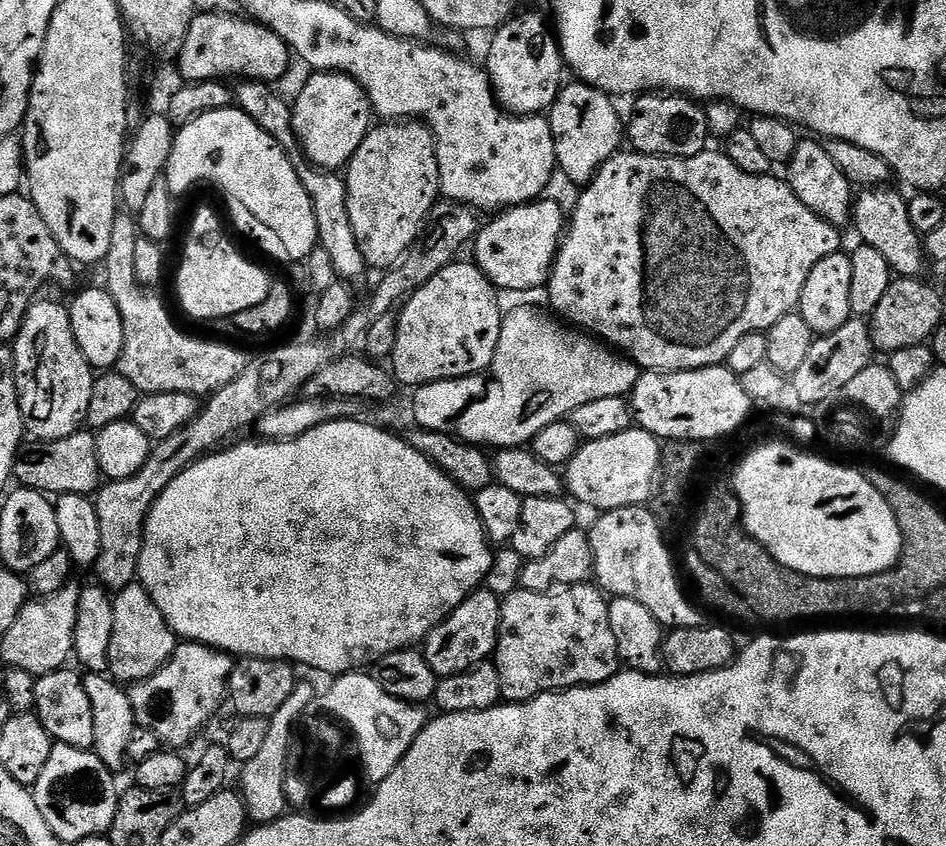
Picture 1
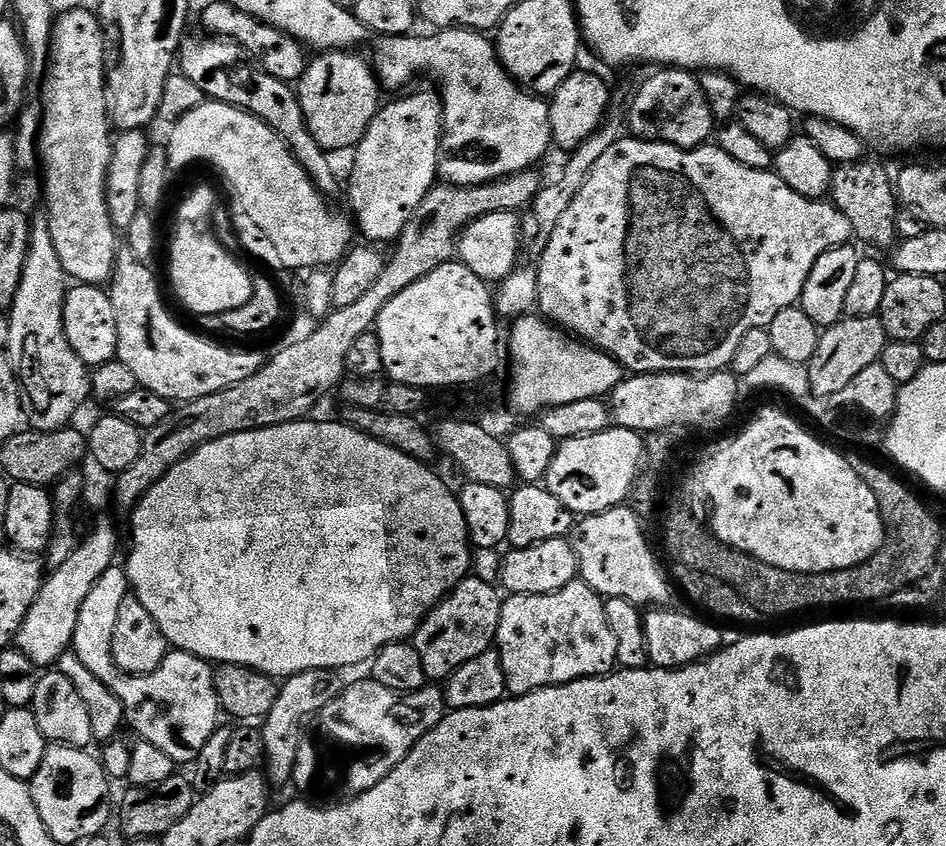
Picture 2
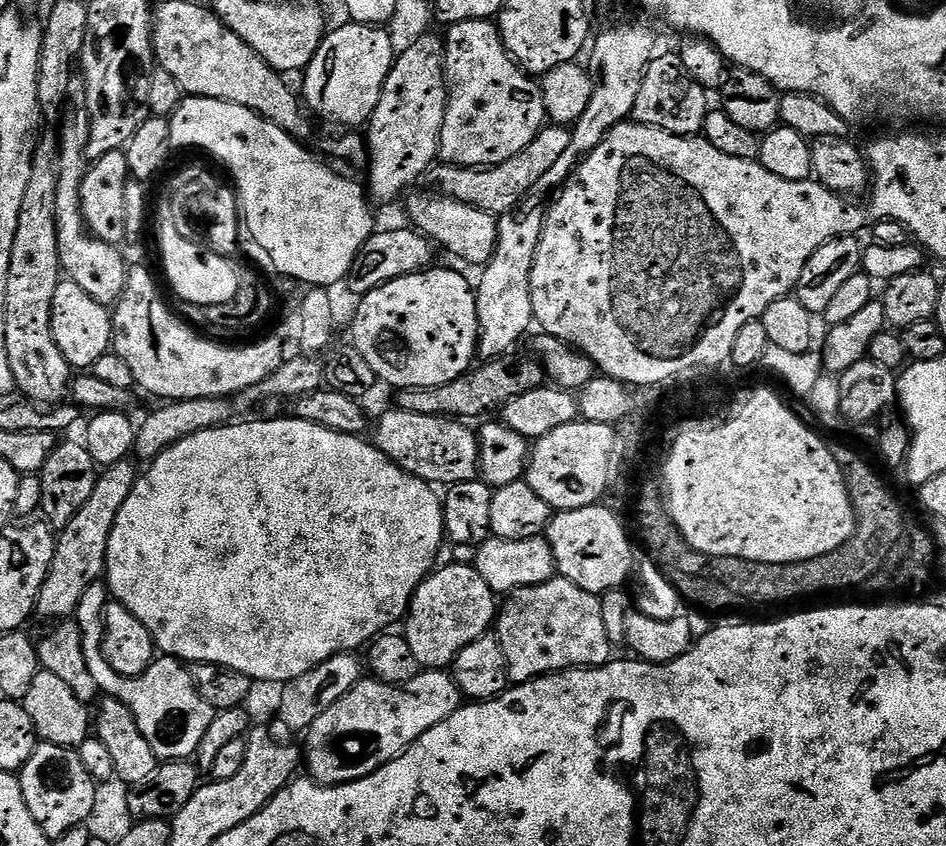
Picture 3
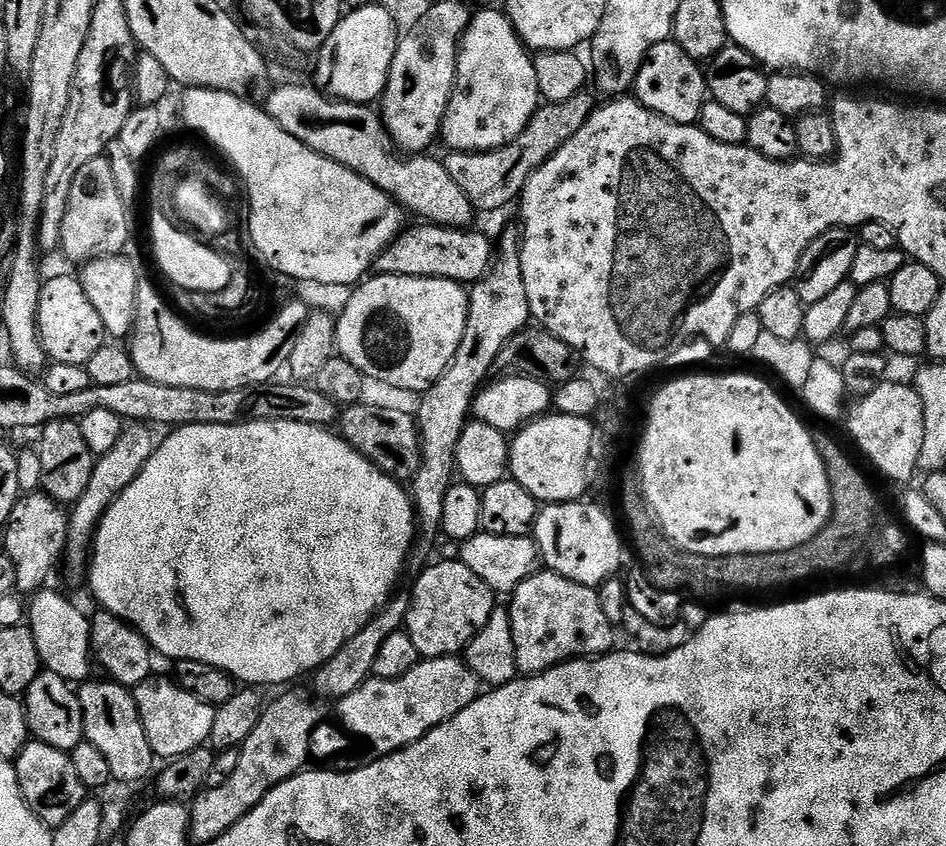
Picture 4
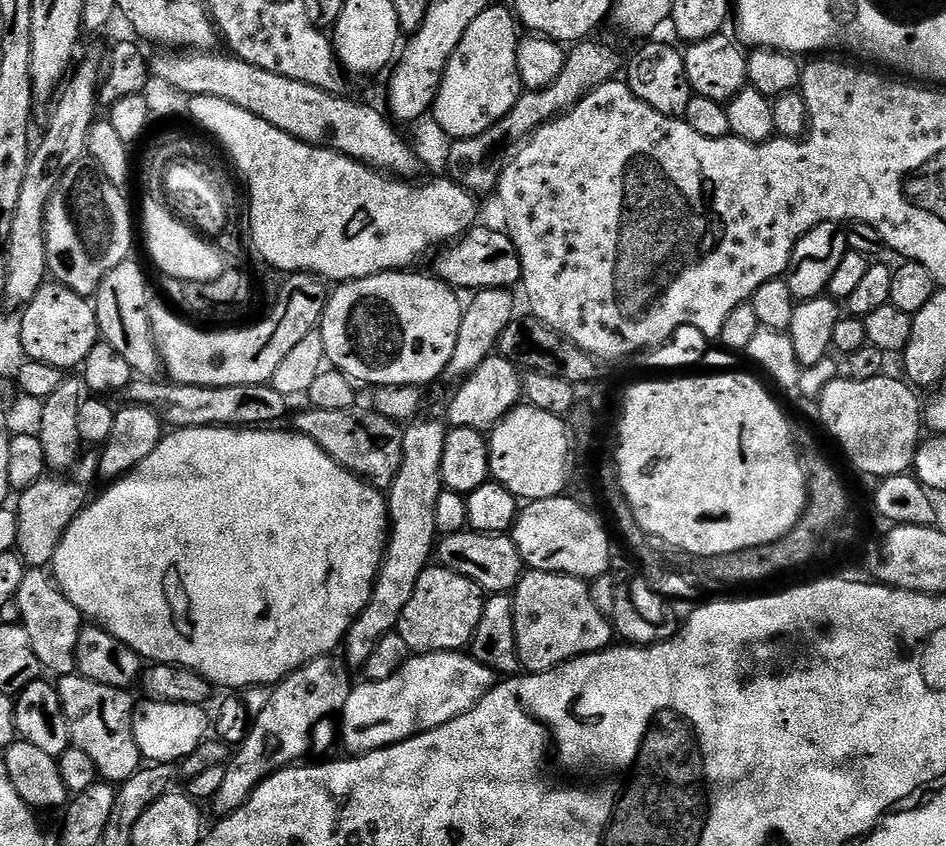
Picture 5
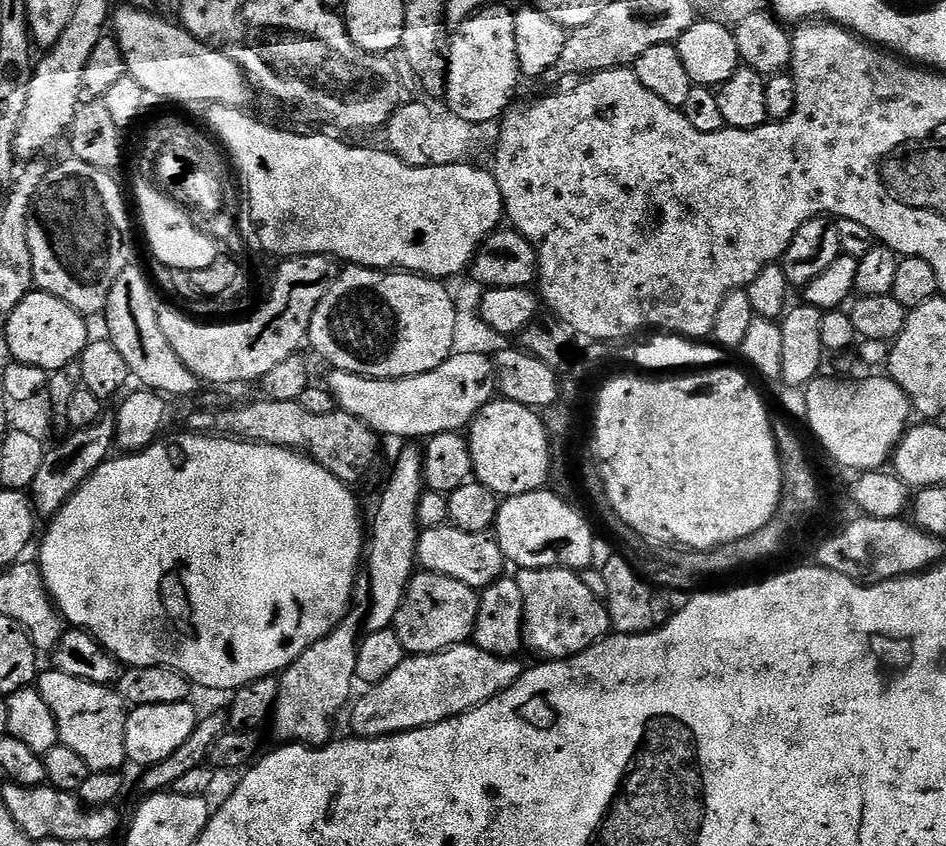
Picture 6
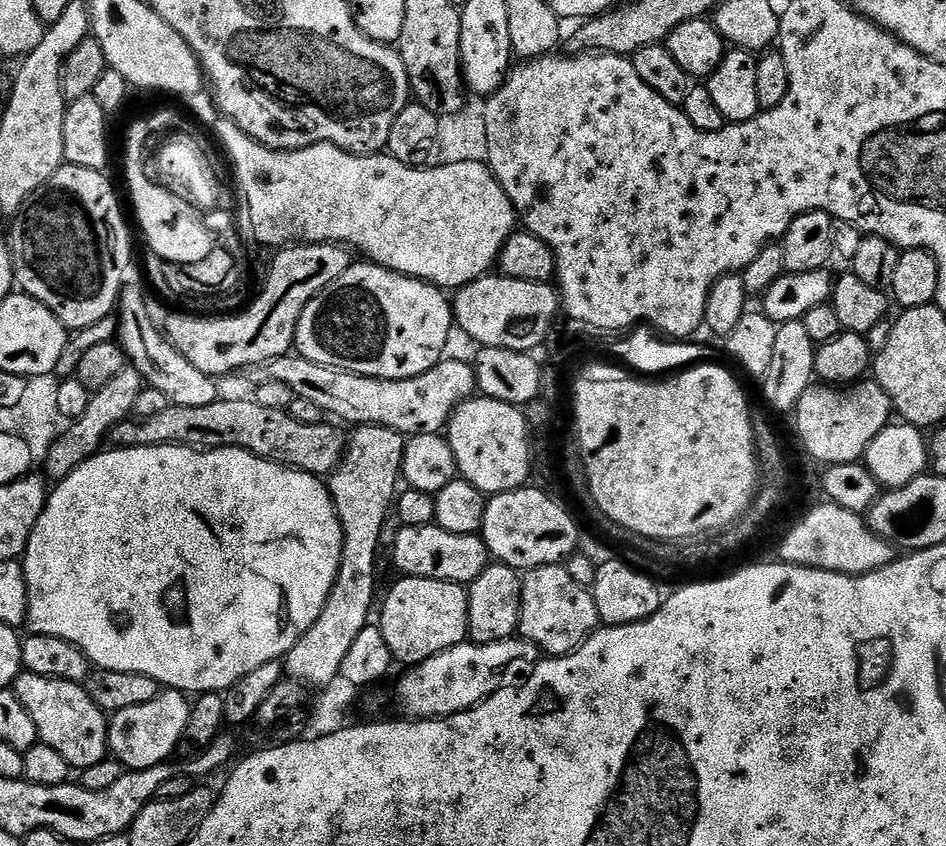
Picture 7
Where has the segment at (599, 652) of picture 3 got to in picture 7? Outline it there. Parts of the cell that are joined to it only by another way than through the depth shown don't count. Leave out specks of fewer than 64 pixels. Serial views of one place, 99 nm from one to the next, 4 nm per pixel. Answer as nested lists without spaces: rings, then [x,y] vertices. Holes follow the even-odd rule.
[[[547,564],[523,573],[519,635],[549,657],[568,656],[601,627],[600,611],[591,591],[570,578],[567,567]]]

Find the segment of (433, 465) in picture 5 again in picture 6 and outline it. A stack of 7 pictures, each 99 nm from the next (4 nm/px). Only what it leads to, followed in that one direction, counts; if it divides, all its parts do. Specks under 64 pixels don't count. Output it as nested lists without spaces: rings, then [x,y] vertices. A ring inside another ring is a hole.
[[[404,446],[404,449],[396,456],[396,465],[392,468],[392,477],[376,504],[376,513],[370,516],[370,535],[366,540],[366,576],[368,581],[366,587],[370,595],[370,603],[367,605],[368,617],[365,615],[362,620],[363,627],[368,632],[377,632],[392,628],[398,618],[398,610],[402,610],[402,602],[408,593],[408,586],[412,583],[413,576],[418,571],[416,551],[420,541],[420,519],[418,518],[418,506],[420,499],[425,494],[424,487],[424,453],[419,447]]]

